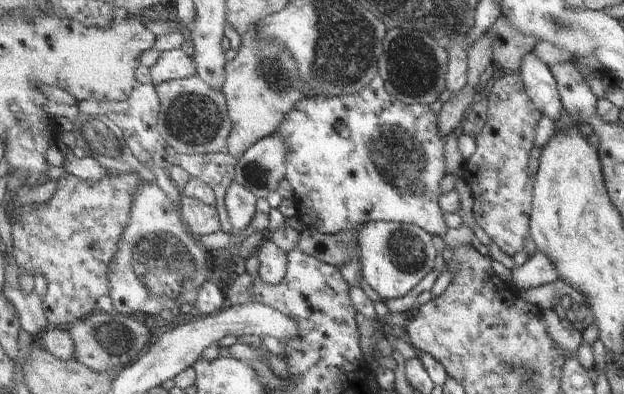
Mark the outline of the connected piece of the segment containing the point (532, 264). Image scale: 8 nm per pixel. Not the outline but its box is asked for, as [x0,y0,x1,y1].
[510,249,557,290]

